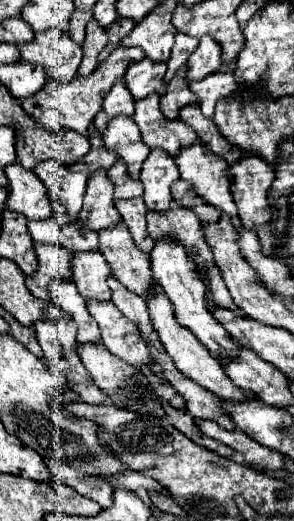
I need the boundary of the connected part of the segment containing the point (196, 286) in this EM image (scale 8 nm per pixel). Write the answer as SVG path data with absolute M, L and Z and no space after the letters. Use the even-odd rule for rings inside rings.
M161 240L161 242L155 244L155 248L153 248L149 258L151 258L153 278L163 288L165 296L171 300L177 322L183 324L185 328L189 328L207 346L207 350L215 358L223 360L223 358L229 358L229 356L237 356L239 346L225 332L225 328L221 324L217 324L217 320L213 320L213 312L209 312L209 308L205 304L205 284L201 282L201 276L197 274L195 264L187 256L185 248L181 248L181 244L175 244L171 240Z

